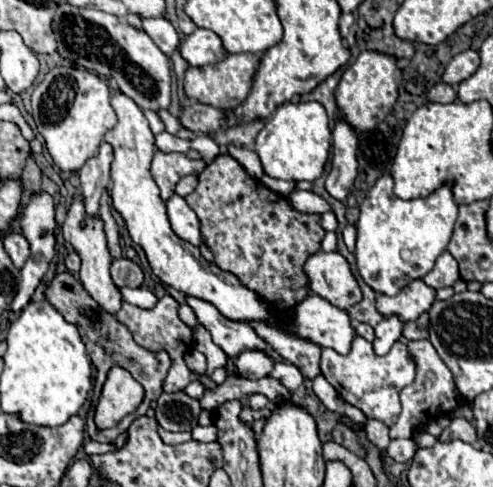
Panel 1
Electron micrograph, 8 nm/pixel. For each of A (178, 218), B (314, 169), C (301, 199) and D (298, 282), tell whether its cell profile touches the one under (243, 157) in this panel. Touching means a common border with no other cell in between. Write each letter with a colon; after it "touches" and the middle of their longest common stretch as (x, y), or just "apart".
A: apart
B: touches (259, 159)
C: apart
D: touches (243, 168)

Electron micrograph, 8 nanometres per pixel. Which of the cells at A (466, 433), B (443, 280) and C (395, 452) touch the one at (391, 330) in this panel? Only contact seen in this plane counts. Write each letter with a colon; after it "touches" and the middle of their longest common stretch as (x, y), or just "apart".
A: apart
B: apart
C: apart

